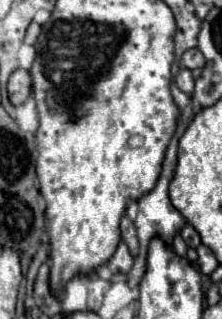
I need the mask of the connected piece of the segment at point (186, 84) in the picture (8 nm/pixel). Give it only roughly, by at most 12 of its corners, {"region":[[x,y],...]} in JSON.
{"region":[[181,69],[175,83],[181,91],[193,91],[193,75]]}

